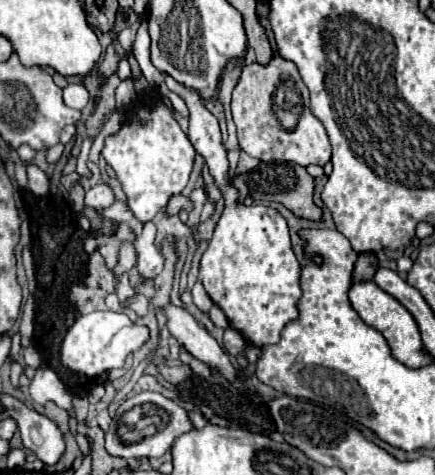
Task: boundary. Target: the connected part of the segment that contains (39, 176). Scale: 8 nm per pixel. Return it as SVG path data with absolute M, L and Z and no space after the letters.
M27 163L27 177L29 177L29 191L33 195L45 197L49 193L49 177L35 163Z

